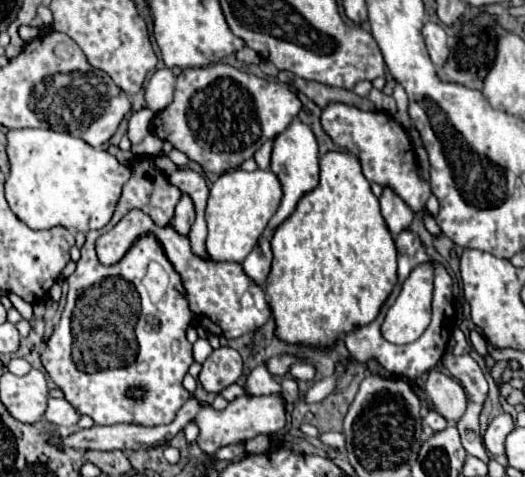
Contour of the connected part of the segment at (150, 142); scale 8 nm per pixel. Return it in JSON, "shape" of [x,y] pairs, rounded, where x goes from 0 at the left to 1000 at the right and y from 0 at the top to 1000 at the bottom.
{"shape":[[[286,277],[278,287],[276,296],[261,304],[251,304],[250,319],[255,325],[288,325],[288,327],[309,327],[310,321],[310,296],[301,287],[295,287],[290,277]]]}

